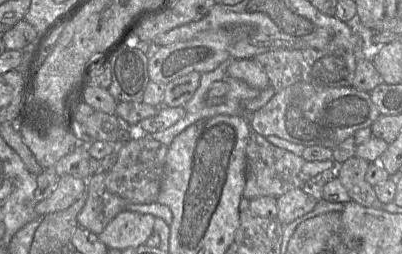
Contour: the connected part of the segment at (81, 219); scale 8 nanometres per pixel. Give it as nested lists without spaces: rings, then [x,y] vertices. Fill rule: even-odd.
[[[100,170],[87,179],[87,200],[77,216],[78,226],[96,235],[99,235],[117,214],[125,210],[128,204],[124,199],[107,190],[106,173],[106,171]]]

